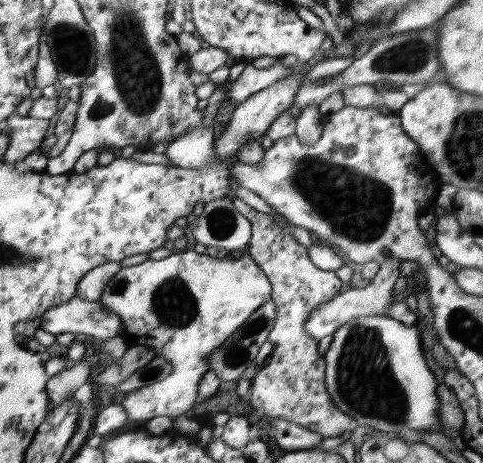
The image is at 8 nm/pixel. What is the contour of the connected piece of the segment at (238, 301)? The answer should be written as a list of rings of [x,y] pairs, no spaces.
[[[183,250],[176,251],[172,253],[169,257],[165,259],[160,259],[159,261],[145,260],[141,264],[135,266],[122,268],[107,282],[107,285],[104,285],[103,293],[99,301],[105,306],[108,307],[111,311],[115,312],[122,321],[123,327],[125,329],[125,334],[123,336],[128,341],[129,344],[133,346],[143,346],[146,348],[151,348],[156,354],[156,357],[163,357],[171,366],[173,366],[173,371],[170,375],[163,379],[163,381],[158,382],[157,384],[148,385],[147,387],[142,387],[141,389],[136,389],[135,391],[130,391],[127,393],[127,397],[123,399],[121,405],[125,407],[125,412],[128,415],[128,419],[131,419],[133,424],[144,423],[154,417],[159,416],[169,416],[173,419],[177,418],[181,414],[189,415],[191,409],[197,404],[197,395],[198,395],[198,385],[203,378],[203,375],[209,370],[209,356],[213,354],[216,350],[219,349],[225,340],[229,339],[243,323],[245,320],[256,310],[261,307],[266,301],[271,300],[272,285],[268,280],[268,277],[261,271],[261,268],[251,259],[251,256],[246,255],[243,257],[234,258],[234,257],[225,257],[222,259],[211,257],[208,254],[201,254],[195,252],[195,250]]]

